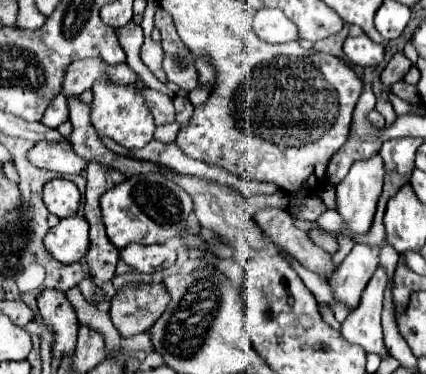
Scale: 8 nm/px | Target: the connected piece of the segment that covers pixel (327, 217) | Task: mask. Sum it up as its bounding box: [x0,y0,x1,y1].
[316,210,340,232]

